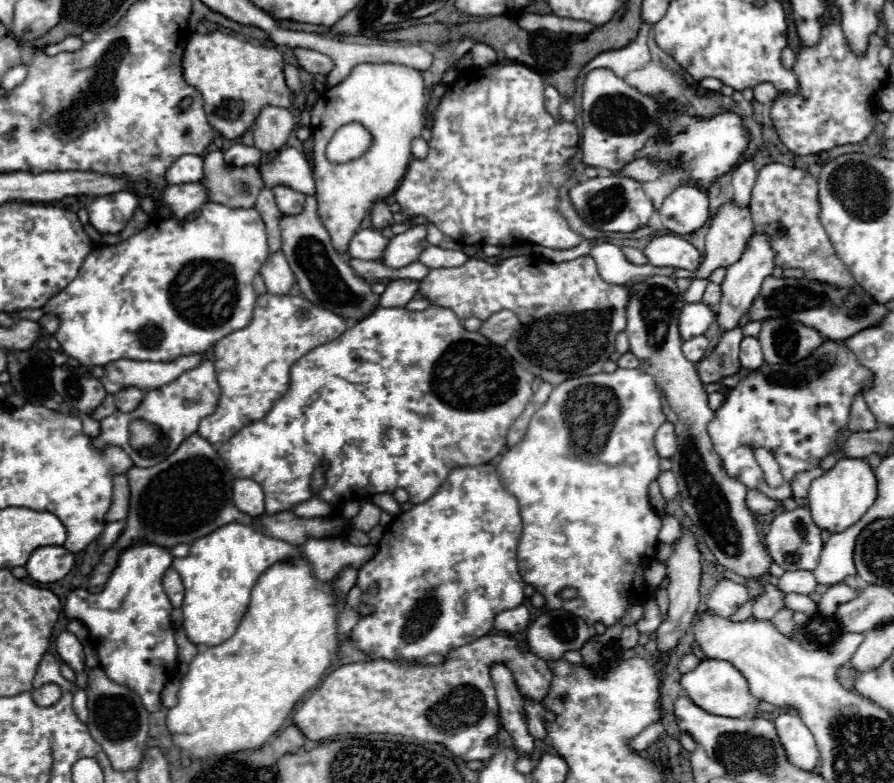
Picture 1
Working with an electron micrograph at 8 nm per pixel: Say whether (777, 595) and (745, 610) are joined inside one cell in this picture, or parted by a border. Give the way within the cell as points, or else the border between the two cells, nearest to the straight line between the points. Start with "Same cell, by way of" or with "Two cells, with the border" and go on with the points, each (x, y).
Two cells, with the border (752, 619), (753, 606), (755, 605), (755, 602), (760, 598), (761, 594)

